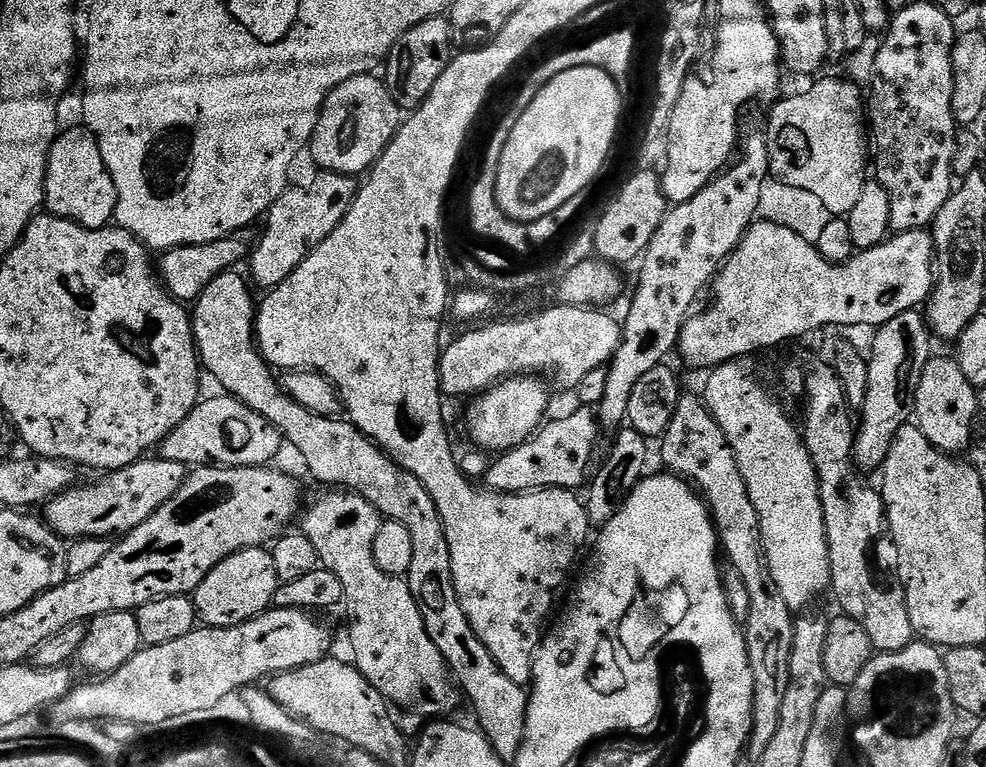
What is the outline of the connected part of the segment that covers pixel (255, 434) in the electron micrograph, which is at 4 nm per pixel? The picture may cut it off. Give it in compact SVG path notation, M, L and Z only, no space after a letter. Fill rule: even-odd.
M227 394L201 399L178 426L162 441L159 455L170 462L204 466L211 462L225 468L259 468L273 463L282 448L280 431L268 424L262 414L250 410L241 400Z

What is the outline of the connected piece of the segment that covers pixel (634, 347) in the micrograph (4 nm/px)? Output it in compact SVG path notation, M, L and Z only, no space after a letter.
M763 131L743 133L738 144L738 155L720 175L712 181L690 202L682 202L669 207L664 213L664 220L658 226L654 238L648 244L640 264L640 281L636 284L636 293L632 296L632 305L628 313L622 316L620 345L607 365L606 392L598 406L598 419L601 429L616 430L627 421L627 406L634 386L654 369L663 365L667 356L677 351L680 343L680 331L688 320L688 313L693 311L700 291L707 289L716 279L717 272L724 266L730 253L740 245L741 238L748 233L758 210L758 197L761 195L762 182L769 176L767 138Z

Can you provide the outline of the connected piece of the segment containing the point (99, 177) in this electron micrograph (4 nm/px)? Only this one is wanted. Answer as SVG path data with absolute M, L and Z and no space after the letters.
M79 127L68 128L65 132L63 129L52 143L46 166L43 207L53 216L98 230L109 227L116 215L112 205L114 178L110 178L110 170L106 170L106 162L102 162L102 150L98 150L94 134L87 127Z

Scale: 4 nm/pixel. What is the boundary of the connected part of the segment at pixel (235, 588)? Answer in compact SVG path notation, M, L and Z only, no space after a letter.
M267 547L247 548L230 554L230 558L218 562L218 566L214 566L214 570L210 570L210 574L206 574L206 578L202 578L202 582L196 587L194 603L199 623L210 628L229 628L261 616L273 607L272 599L280 585L280 579L274 570L274 558Z

